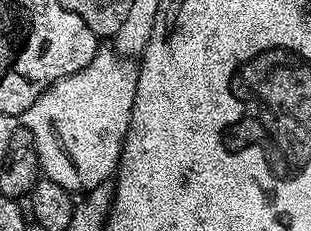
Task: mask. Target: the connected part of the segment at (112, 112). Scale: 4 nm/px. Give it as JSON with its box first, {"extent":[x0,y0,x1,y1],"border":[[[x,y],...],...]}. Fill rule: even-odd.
{"extent":[21,52,136,194],"border":[[[96,52],[89,66],[42,92],[35,107],[21,120],[35,139],[42,175],[72,194],[86,194],[114,177],[133,114],[136,73],[122,72],[105,52]]]}

